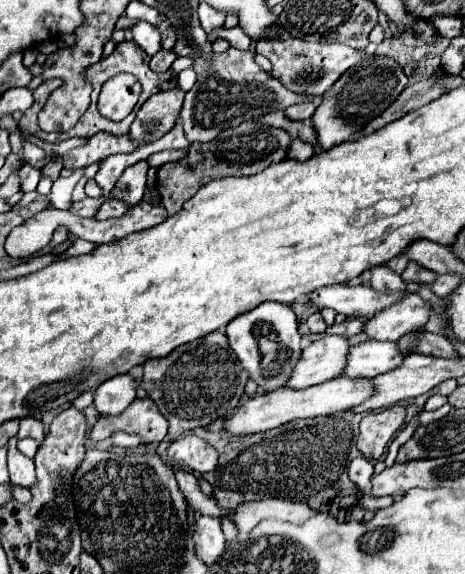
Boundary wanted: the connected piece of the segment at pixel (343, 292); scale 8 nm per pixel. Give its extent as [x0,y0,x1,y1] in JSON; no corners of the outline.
[307,285,403,319]

